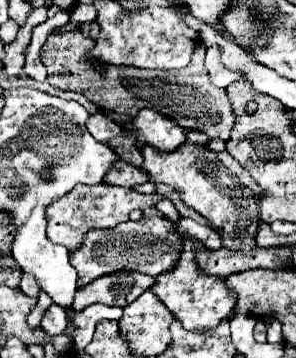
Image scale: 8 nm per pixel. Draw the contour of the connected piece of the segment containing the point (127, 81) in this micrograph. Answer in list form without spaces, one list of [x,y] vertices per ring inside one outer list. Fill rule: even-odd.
[[[52,32],[40,50],[42,62],[48,70],[48,82],[54,88],[76,90],[76,92],[84,94],[90,102],[94,102],[102,110],[112,110],[112,112],[134,118],[138,114],[138,110],[154,108],[156,112],[176,120],[186,130],[202,130],[210,138],[222,138],[224,142],[230,138],[230,130],[234,126],[232,106],[226,96],[226,90],[212,86],[208,80],[208,72],[204,68],[206,48],[202,44],[196,46],[196,50],[192,52],[192,62],[186,68],[170,74],[170,86],[166,86],[166,84],[158,86],[158,80],[154,80],[154,84],[150,84],[148,80],[128,78],[128,76],[120,74],[120,70],[116,70],[114,66],[106,66],[104,72],[98,72],[94,68],[94,62],[88,58],[88,50],[92,50],[94,44],[96,42],[92,38],[84,38],[80,32]],[[62,68],[68,68],[72,72],[70,80],[74,80],[74,82],[56,78]]]

